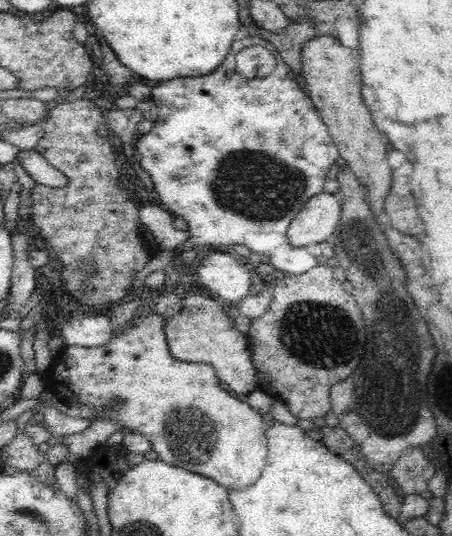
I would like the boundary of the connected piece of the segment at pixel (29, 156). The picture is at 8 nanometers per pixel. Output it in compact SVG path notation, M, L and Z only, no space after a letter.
M35 148L20 150L16 156L16 162L40 185L54 188L66 186L66 175L56 170L56 167L53 167L40 153L36 153Z

